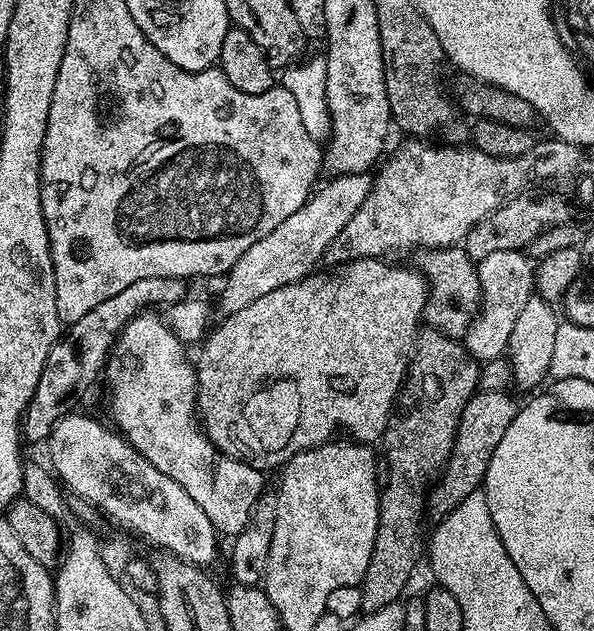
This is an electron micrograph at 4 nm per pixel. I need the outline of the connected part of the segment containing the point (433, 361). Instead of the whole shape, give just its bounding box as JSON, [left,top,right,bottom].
[359,327,481,613]

